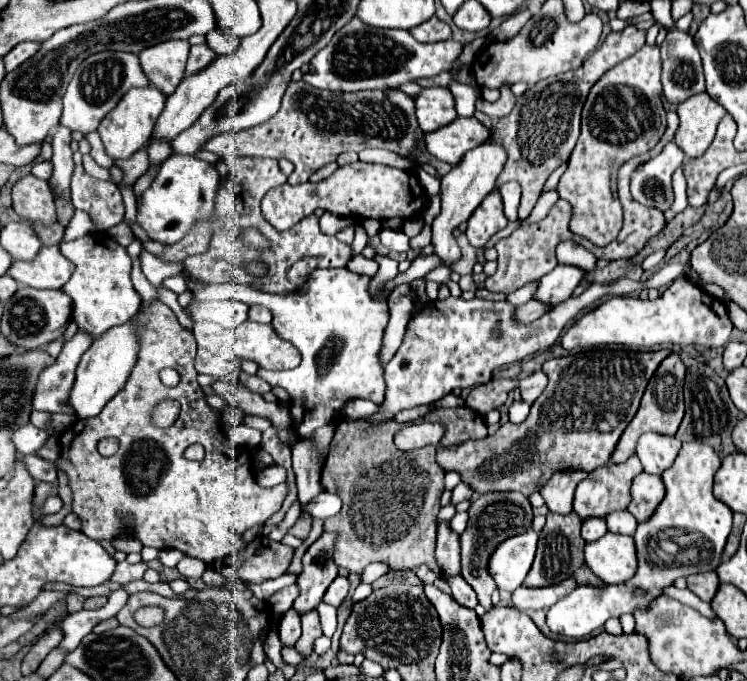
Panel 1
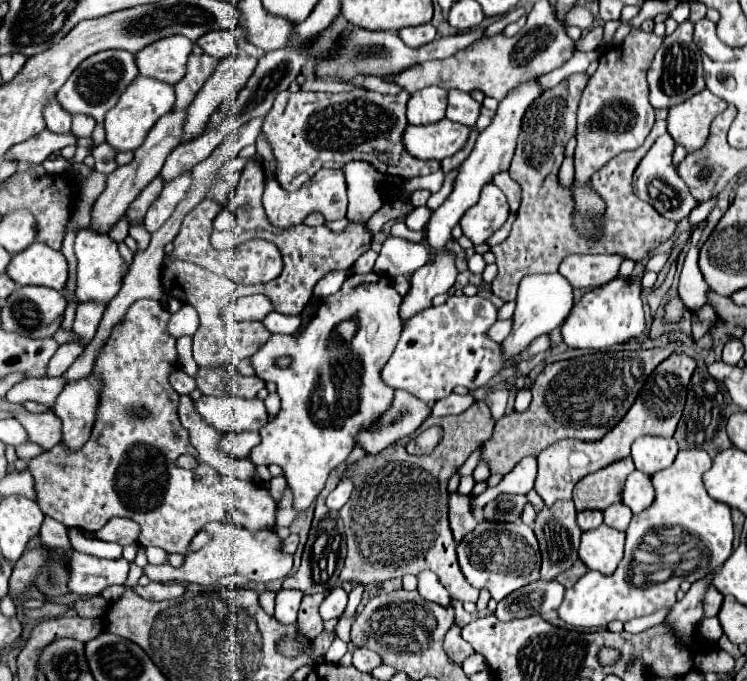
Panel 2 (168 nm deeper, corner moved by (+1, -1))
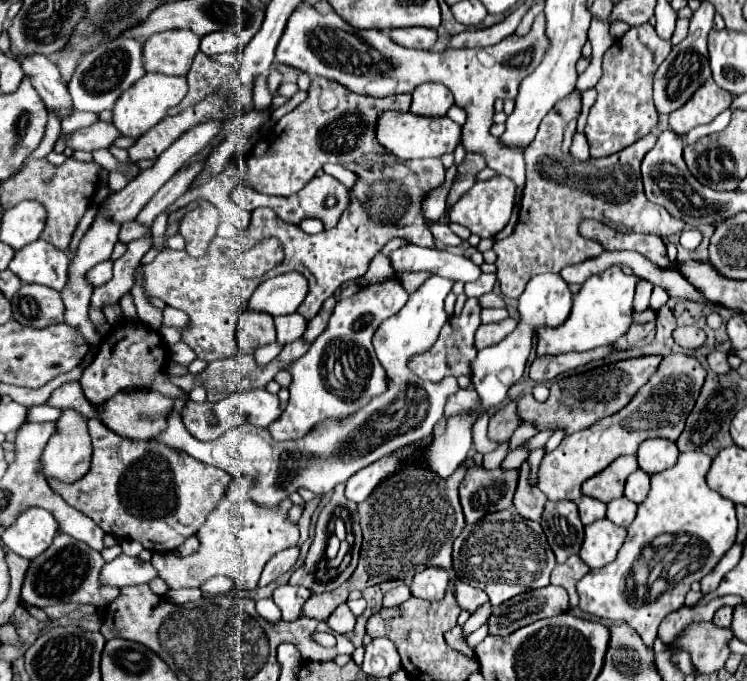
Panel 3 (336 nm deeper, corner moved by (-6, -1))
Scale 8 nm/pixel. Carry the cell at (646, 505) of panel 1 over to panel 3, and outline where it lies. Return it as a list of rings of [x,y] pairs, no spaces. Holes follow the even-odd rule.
[[[638,469],[638,473],[628,475],[624,495],[634,503],[642,503],[646,499],[646,495],[648,495],[648,487],[650,487],[650,475]]]

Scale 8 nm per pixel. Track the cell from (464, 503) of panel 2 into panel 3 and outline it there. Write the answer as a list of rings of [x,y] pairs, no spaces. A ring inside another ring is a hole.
[[[468,463],[466,477],[460,485],[460,503],[466,523],[476,523],[496,509],[512,507],[518,485],[518,469],[484,469],[484,465]]]

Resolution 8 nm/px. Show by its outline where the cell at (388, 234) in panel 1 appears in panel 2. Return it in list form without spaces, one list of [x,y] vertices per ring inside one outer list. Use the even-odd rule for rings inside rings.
[[[387,237],[373,271],[389,279],[395,279],[397,275],[415,273],[431,259],[431,251],[425,249],[421,243],[411,243],[401,237]]]

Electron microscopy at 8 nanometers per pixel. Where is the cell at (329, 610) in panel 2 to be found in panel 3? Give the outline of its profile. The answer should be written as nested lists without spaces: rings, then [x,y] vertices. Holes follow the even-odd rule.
[[[342,603],[340,607],[336,607],[336,611],[326,619],[326,625],[336,631],[336,633],[350,633],[354,629],[354,623],[356,623],[356,617],[352,615],[352,611],[348,609],[346,603]]]

